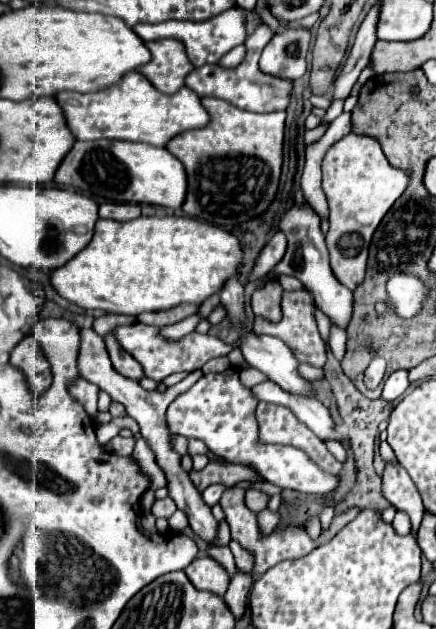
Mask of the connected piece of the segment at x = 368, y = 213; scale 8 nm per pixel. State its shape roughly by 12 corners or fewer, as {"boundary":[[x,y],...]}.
{"boundary":[[349,132],[323,158],[325,236],[333,274],[365,280],[367,248],[343,234],[371,240],[409,178],[379,142]]}

